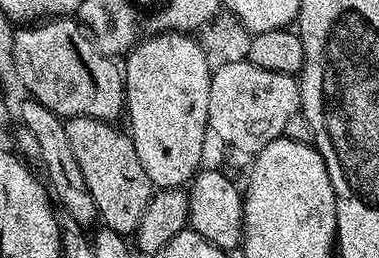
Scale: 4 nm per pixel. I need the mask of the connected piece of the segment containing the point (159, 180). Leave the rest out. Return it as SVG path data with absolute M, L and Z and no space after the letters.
M171 31L155 33L138 42L130 50L124 64L124 88L126 91L125 116L130 116L128 132L136 147L140 167L148 175L155 190L182 189L189 186L198 172L202 161L202 144L208 138L208 91L210 90L211 67L205 61L205 51L201 40L190 33Z

